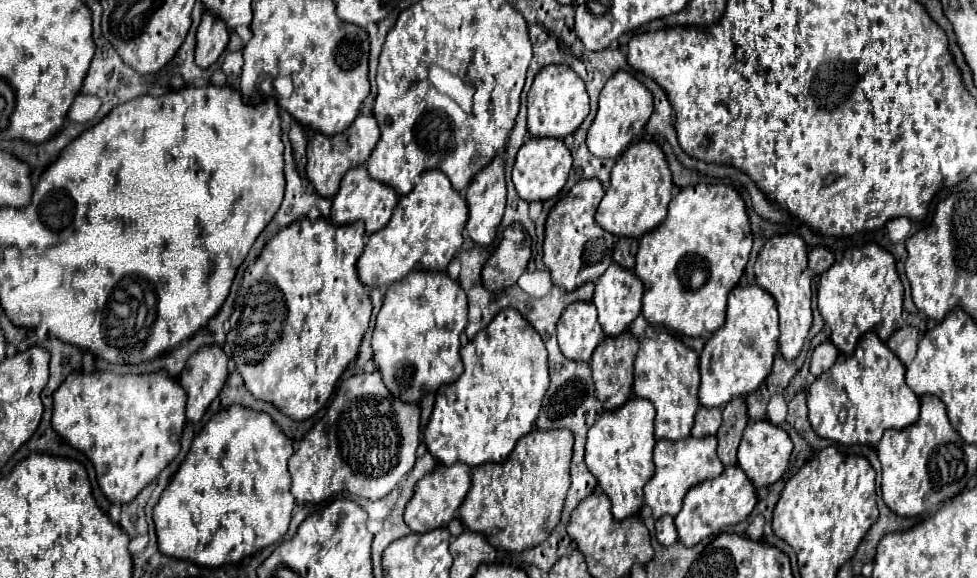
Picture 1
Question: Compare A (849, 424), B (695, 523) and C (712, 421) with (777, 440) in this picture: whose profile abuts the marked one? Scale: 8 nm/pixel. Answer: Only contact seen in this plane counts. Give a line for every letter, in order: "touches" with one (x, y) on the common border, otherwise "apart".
A: apart
B: touches (747, 476)
C: apart

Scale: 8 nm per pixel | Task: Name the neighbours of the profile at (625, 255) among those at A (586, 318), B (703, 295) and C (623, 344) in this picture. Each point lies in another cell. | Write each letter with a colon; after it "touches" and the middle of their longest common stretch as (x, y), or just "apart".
A: apart
B: touches (636, 253)
C: apart

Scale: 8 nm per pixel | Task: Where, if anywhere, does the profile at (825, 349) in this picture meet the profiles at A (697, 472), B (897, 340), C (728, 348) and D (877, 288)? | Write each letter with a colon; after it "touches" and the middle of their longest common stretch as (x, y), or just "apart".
A: apart
B: apart
C: apart
D: touches (834, 345)

